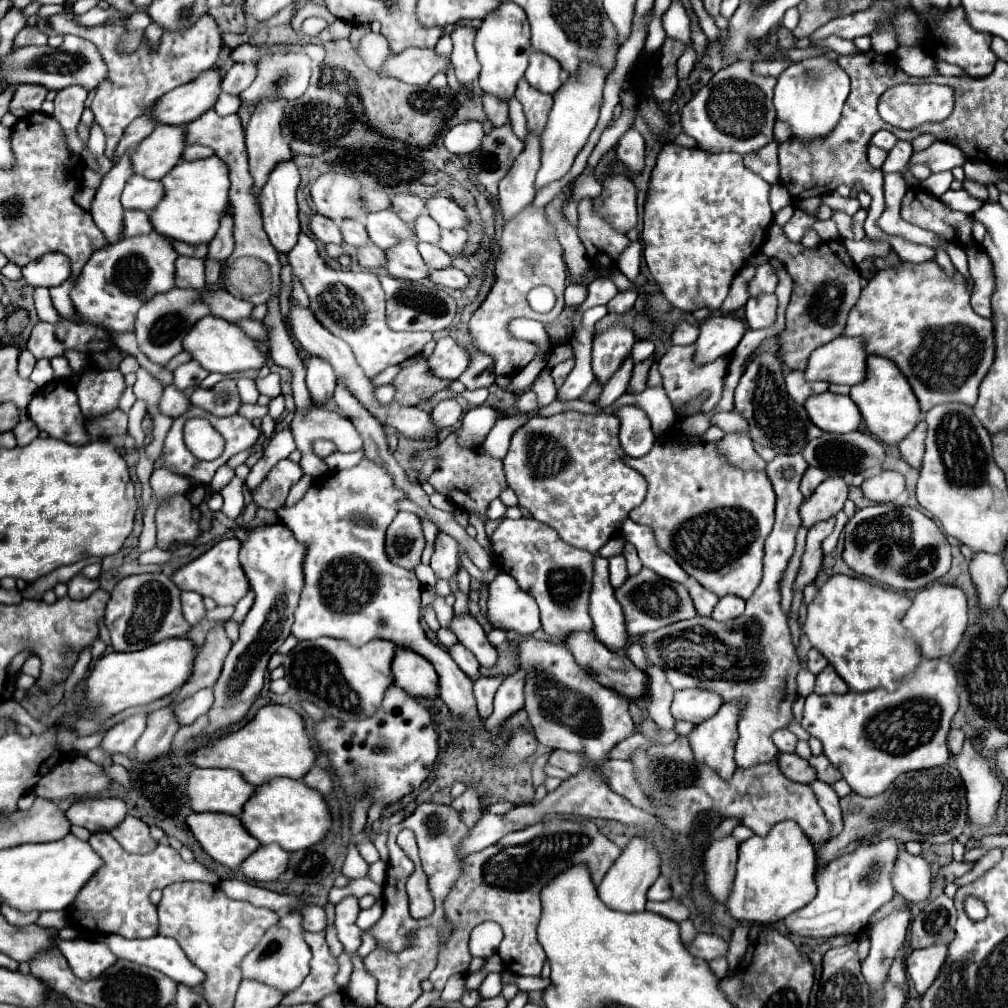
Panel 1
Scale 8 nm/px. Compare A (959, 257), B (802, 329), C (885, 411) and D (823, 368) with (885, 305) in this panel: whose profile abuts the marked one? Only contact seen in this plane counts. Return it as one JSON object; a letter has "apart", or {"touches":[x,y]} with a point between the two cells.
{"A":{"touches":[965,278]},"B":{"touches":[850,310]},"C":{"touches":[903,376]},"D":{"touches":[863,341]}}

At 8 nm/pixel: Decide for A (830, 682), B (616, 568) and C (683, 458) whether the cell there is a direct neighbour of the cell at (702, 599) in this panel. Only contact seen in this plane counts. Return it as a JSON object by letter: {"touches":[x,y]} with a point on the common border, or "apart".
{"A":"apart","B":"apart","C":{"touches":[710,590]}}

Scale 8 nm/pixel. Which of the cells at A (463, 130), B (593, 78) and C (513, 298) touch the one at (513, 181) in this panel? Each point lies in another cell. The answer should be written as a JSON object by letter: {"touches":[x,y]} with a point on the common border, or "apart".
{"A":"apart","B":{"touches":[539,165]},"C":{"touches":[518,214]}}

